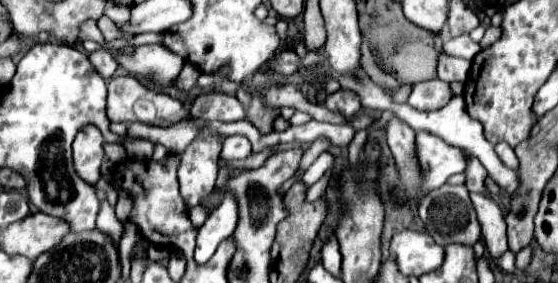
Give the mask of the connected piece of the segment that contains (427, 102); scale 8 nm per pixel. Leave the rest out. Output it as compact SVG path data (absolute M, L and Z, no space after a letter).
M438 78L430 82L420 82L412 86L412 94L408 96L408 104L416 110L440 110L450 100L448 82Z

